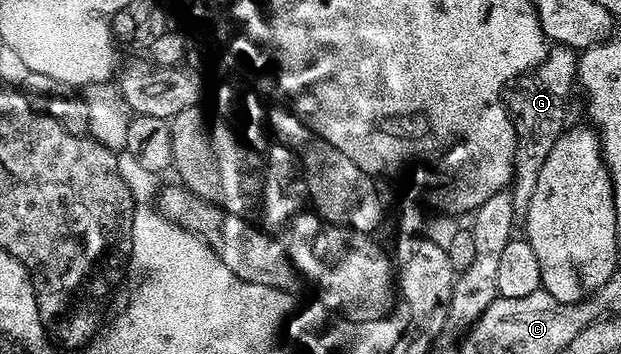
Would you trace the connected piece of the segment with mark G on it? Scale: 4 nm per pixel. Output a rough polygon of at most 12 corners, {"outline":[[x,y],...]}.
{"outline":[[549,46],[508,99],[510,190],[522,221],[577,86],[577,52]]}

